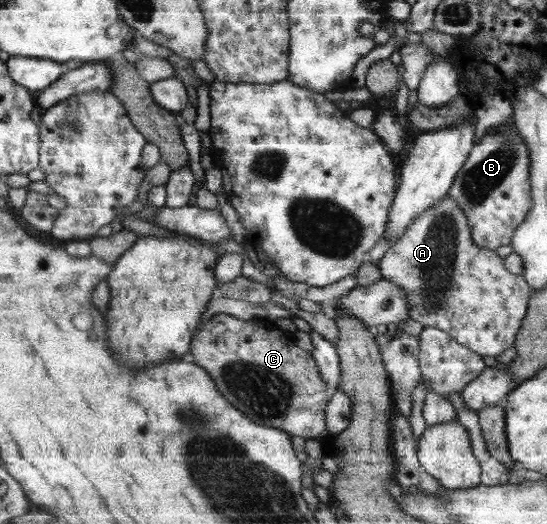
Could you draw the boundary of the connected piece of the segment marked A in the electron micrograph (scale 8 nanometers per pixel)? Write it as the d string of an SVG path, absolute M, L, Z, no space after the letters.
M445 197L445 200L439 202L437 206L433 206L429 212L425 212L423 216L419 216L408 231L404 233L404 236L393 246L388 249L382 259L379 262L381 277L388 279L395 285L398 285L402 291L404 291L404 298L408 303L409 317L415 321L418 321L423 327L434 327L445 330L445 333L450 333L461 345L471 349L473 352L482 355L483 357L499 357L501 353L505 353L507 349L513 347L516 341L517 332L520 331L520 325L525 315L525 301L528 301L529 291L531 286L527 287L528 282L523 281L520 274L509 273L509 270L505 267L504 257L501 257L496 250L483 249L480 245L476 244L473 239L472 229L469 225L469 220L465 216L465 212L457 206L457 202L451 199L451 197Z

